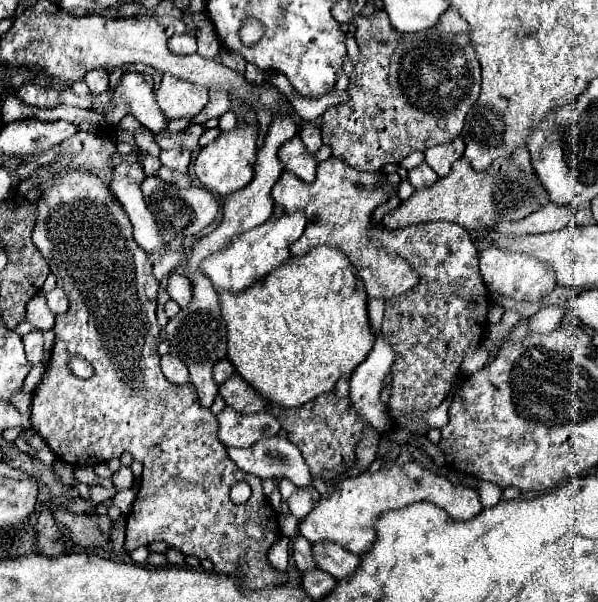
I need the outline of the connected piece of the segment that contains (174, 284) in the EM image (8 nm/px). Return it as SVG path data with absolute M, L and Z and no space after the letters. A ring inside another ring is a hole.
M171 271L167 291L169 291L169 297L179 303L179 307L187 307L187 301L191 299L191 281L185 275Z

